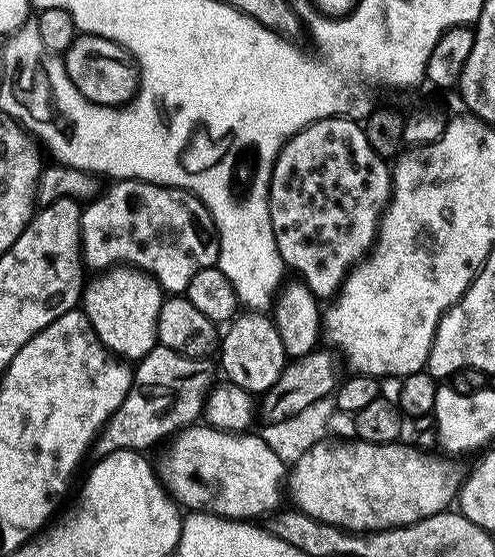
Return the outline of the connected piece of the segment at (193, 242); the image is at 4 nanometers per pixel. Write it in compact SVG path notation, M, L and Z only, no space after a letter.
M118 181L82 207L80 255L85 266L101 273L115 265L129 265L145 272L166 293L185 292L188 281L200 269L213 267L218 262L218 240L210 214L198 198L178 187L161 187L159 183Z

